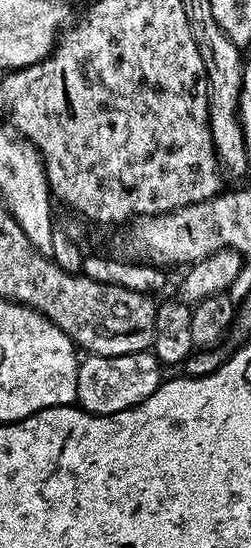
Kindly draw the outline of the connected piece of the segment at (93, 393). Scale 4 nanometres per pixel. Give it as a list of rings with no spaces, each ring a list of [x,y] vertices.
[[[152,350],[123,353],[119,357],[86,354],[77,365],[76,406],[91,415],[110,415],[139,405],[163,381],[163,365]]]

